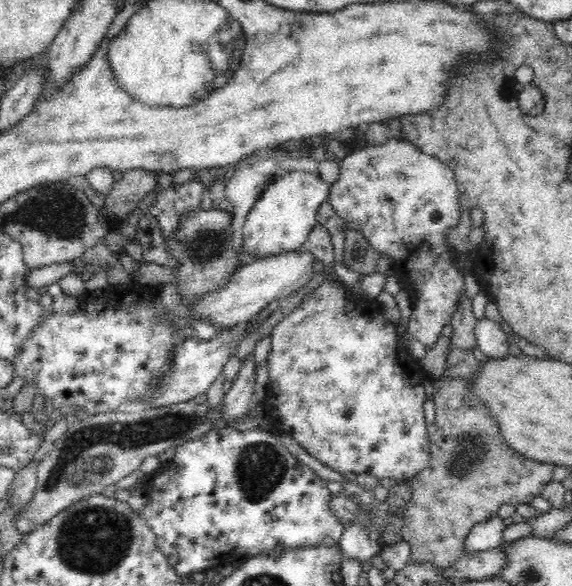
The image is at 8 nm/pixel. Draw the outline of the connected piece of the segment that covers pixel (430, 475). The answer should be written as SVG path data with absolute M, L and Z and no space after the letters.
M443 377L434 384L434 394L432 395L435 402L435 425L436 431L430 437L430 452L431 459L427 464L427 467L424 467L419 473L415 474L413 479L410 479L411 488L413 488L413 495L407 503L406 508L404 509L403 518L404 524L400 529L400 535L402 539L409 542L412 552L411 552L411 561L413 562L431 562L433 566L439 568L449 568L457 561L459 561L464 556L464 539L467 537L469 531L477 523L493 517L497 514L498 509L503 505L503 503L509 503L509 505L521 505L521 503L529 503L531 499L535 499L542 494L543 489L553 481L552 473L553 468L556 466L552 463L541 463L532 459L527 459L524 455L517 453L512 447L509 447L509 444L505 441L503 435L501 435L501 428L499 424L495 422L495 418L489 414L489 410L485 406L475 406L472 404L469 395L469 385L471 385L471 379L462 379L462 378L447 378Z

